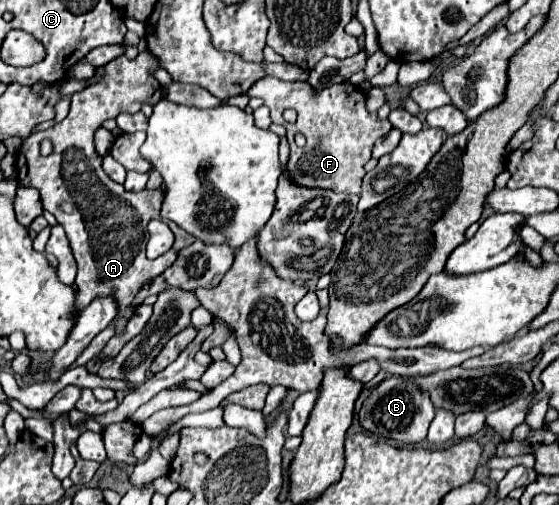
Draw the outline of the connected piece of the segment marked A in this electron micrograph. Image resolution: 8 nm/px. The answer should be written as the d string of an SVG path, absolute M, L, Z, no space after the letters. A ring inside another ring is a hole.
M151 51L139 53L135 61L129 61L125 55L109 61L95 69L95 75L89 79L91 83L71 95L69 115L51 129L41 133L33 133L17 151L17 179L23 187L35 187L41 193L43 209L53 213L63 225L73 257L79 265L77 273L77 295L75 295L75 311L77 315L99 297L111 295L117 301L117 317L113 321L115 335L125 331L127 321L135 313L133 299L141 291L141 287L161 275L167 267L171 267L177 259L177 253L189 247L195 237L187 235L187 231L173 225L175 245L165 255L149 261L145 257L145 243L149 239L147 223L151 219L161 219L159 209L163 201L163 191L139 191L125 195L125 189L111 181L101 167L101 155L93 147L93 133L101 127L105 119L115 119L121 111L137 113L141 105L155 105L163 99L165 89L155 79L153 71L159 69L159 63ZM43 139L53 143L53 153L43 157L39 153L39 145Z

